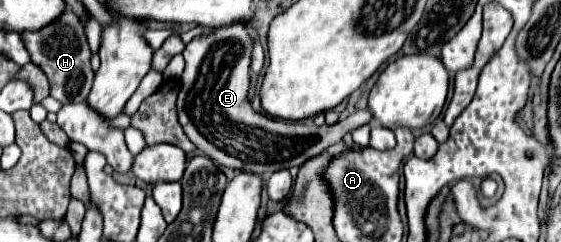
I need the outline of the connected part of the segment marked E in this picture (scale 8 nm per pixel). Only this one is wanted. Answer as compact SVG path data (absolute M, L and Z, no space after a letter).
M244 21L230 23L224 29L214 29L206 37L192 39L184 49L186 69L182 73L182 87L178 93L178 119L188 139L212 161L224 167L270 175L280 169L298 167L316 153L326 151L330 145L342 141L348 131L358 129L372 121L368 109L356 111L336 125L316 127L304 121L276 121L252 109L248 101L250 89L250 61L254 35Z

